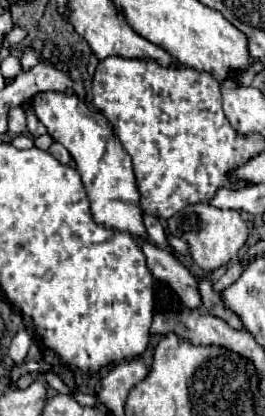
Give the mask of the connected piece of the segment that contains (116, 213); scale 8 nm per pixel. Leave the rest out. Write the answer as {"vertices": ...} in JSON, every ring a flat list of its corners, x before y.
{"vertices":[[47,92,47,104,33,104,37,118,45,124,47,134,63,144,75,160,77,172,85,186,91,202,91,214,97,224,129,232,137,238,147,238,143,226,143,210,139,208,139,188,133,174,129,154,121,148,113,134,111,122,101,114,93,112,85,102,79,102,75,94]]}

